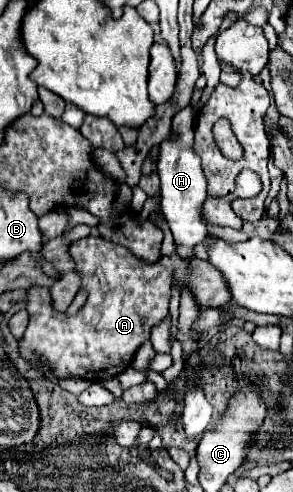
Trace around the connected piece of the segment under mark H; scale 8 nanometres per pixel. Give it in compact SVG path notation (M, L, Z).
M182 107L172 117L170 133L172 137L164 139L160 143L160 157L158 157L158 175L160 175L160 193L162 193L162 205L160 213L166 217L168 227L174 235L176 251L184 257L192 257L192 247L202 243L208 235L206 225L200 219L200 207L206 199L206 179L200 167L200 157L194 151L194 119L196 113L192 107Z

